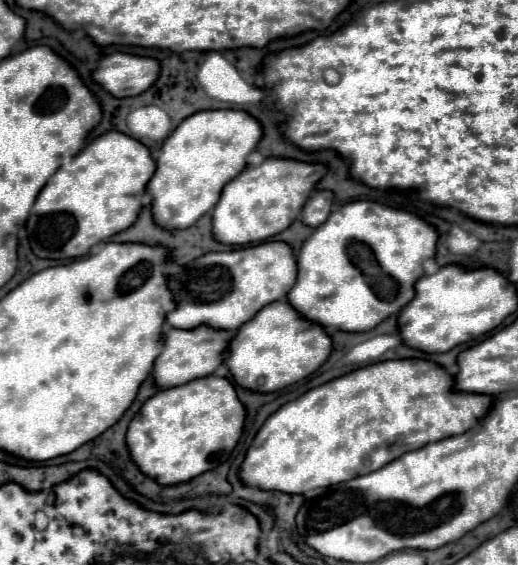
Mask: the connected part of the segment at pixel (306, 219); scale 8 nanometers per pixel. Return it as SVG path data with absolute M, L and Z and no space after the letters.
M314 191L306 201L306 207L302 207L302 223L308 227L322 225L330 215L332 199L334 195L330 191Z

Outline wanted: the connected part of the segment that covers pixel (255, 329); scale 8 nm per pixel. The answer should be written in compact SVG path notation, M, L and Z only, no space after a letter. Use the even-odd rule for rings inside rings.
M274 301L254 319L246 321L232 337L228 343L228 355L224 359L224 365L232 373L236 385L248 391L256 393L272 393L280 391L310 373L314 373L330 355L332 351L332 341L326 335L326 331L302 319L288 301Z

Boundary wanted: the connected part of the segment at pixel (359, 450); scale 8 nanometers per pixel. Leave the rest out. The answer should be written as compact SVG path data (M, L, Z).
M402 359L374 363L314 387L302 397L274 411L252 439L238 475L240 481L248 487L304 495L312 489L330 487L334 483L354 479L356 475L376 471L378 467L398 459L398 455L424 447L426 443L468 431L470 425L474 425L478 419L484 419L486 411L490 411L490 401L492 397L488 395L454 391L452 375L448 375L440 365L432 361Z

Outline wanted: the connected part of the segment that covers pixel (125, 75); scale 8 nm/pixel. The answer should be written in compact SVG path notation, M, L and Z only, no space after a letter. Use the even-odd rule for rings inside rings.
M110 53L100 59L92 79L114 97L134 97L144 93L158 79L160 65L150 57Z

